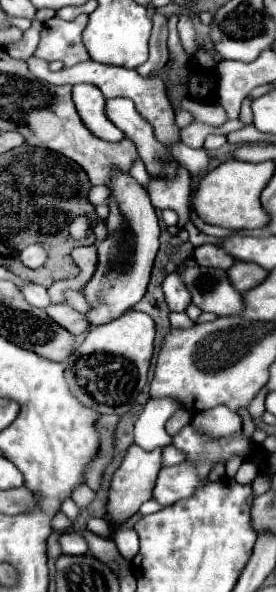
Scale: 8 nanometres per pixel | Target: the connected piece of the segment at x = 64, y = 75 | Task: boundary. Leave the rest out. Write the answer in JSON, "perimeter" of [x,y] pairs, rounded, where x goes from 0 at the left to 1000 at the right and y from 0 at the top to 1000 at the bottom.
{"perimeter":[[[116,95],[116,98],[101,98],[101,115],[138,135],[159,135],[159,139],[181,139],[181,142],[261,142],[268,145],[268,142],[290,142],[290,139],[319,139],[319,142],[341,142],[348,149],[362,149],[377,166],[420,166],[420,162],[471,166],[493,176],[493,186],[507,189],[507,196],[551,209],[565,236],[580,243],[594,243],[609,257],[616,257],[623,247],[659,240],[652,236],[652,216],[630,206],[623,176],[601,162],[594,139],[576,130],[518,132],[486,117],[384,111],[384,108],[362,108],[362,105],[341,105],[341,101],[312,101],[297,108],[275,108],[268,115],[232,115],[217,122],[181,122],[174,105]]]}

